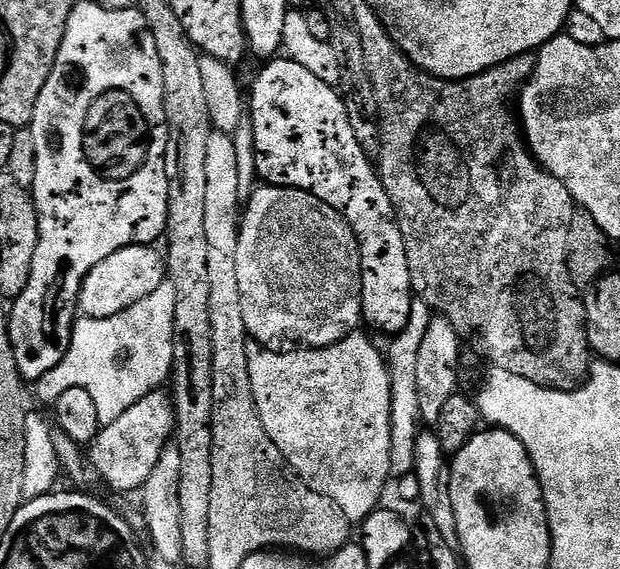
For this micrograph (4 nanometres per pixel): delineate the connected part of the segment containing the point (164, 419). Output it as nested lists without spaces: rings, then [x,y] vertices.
[[[157,388],[151,394],[138,398],[136,404],[132,404],[132,408],[124,412],[124,416],[116,416],[99,429],[98,435],[88,446],[89,465],[112,489],[119,490],[122,494],[130,494],[133,490],[134,493],[141,491],[148,476],[152,476],[152,468],[156,468],[156,460],[160,460],[164,448],[171,441],[173,432],[174,403],[165,389]]]

